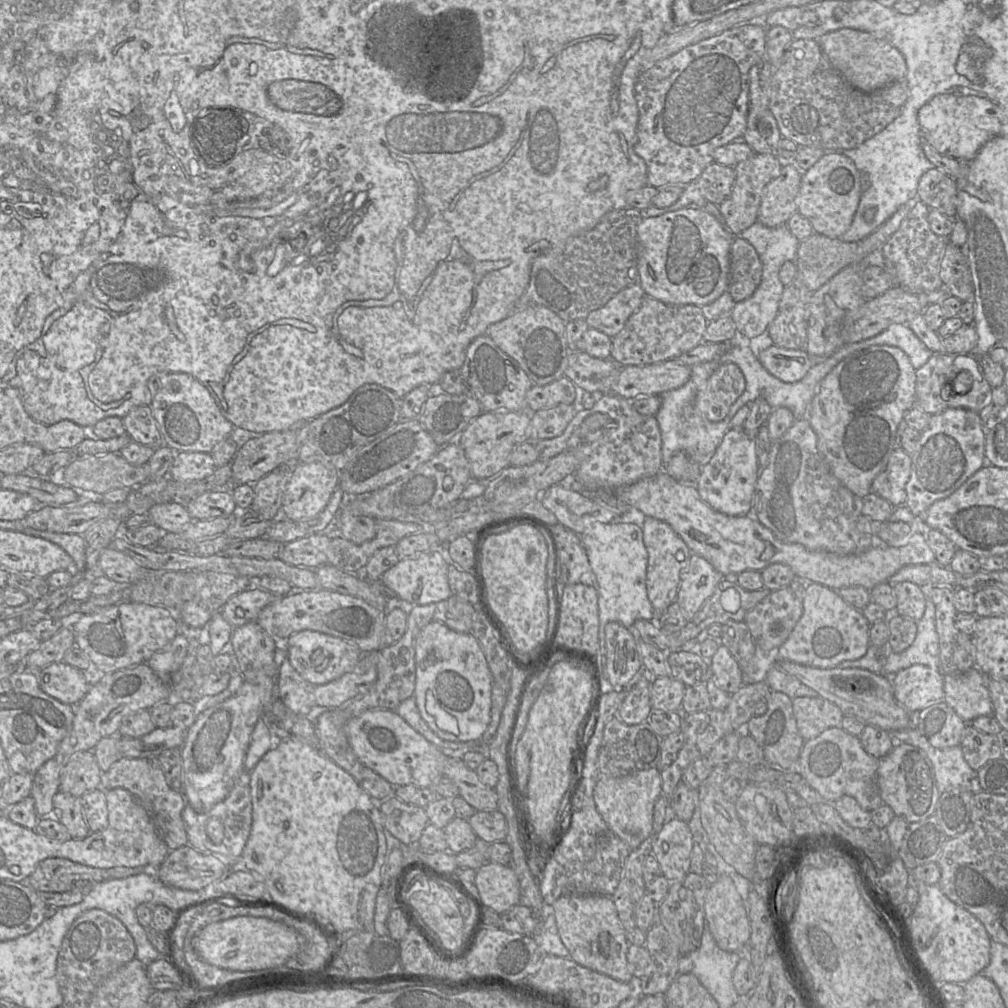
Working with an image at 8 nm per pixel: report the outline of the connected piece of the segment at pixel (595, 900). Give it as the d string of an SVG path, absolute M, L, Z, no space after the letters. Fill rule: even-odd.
M563 895L554 904L553 913L558 934L573 961L617 981L634 985L627 964L629 942L611 897L600 895Z

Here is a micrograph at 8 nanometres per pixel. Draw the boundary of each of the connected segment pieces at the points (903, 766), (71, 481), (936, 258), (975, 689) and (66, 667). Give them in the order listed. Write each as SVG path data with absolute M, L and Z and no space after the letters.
M901 743L879 759L877 781L883 804L909 822L919 822L935 814L939 799L934 767L927 754L919 747Z
M118 452L102 455L74 455L65 467L63 477L67 486L97 495L114 489L133 489L149 479L148 462L140 466L128 463Z
M915 200L914 206L903 219L898 230L881 247L884 267L890 268L897 286L911 293L929 293L944 288L940 278L940 265L948 238L935 234L929 225L930 208L921 200Z
M973 667L962 674L944 675L944 702L967 723L971 723L979 716L993 715L993 704L987 686L987 676L977 667Z
M63 661L36 671L41 690L61 703L75 707L86 695L94 679Z

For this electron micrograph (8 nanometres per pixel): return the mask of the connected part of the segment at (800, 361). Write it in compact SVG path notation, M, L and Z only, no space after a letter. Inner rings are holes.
M774 344L758 353L758 359L770 374L786 383L798 382L813 366L805 349L786 349Z

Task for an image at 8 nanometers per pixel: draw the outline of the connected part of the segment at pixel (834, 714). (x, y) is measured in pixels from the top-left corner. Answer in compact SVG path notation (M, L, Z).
M823 697L792 699L793 714L799 733L805 741L832 727L840 727L844 717L841 709Z

